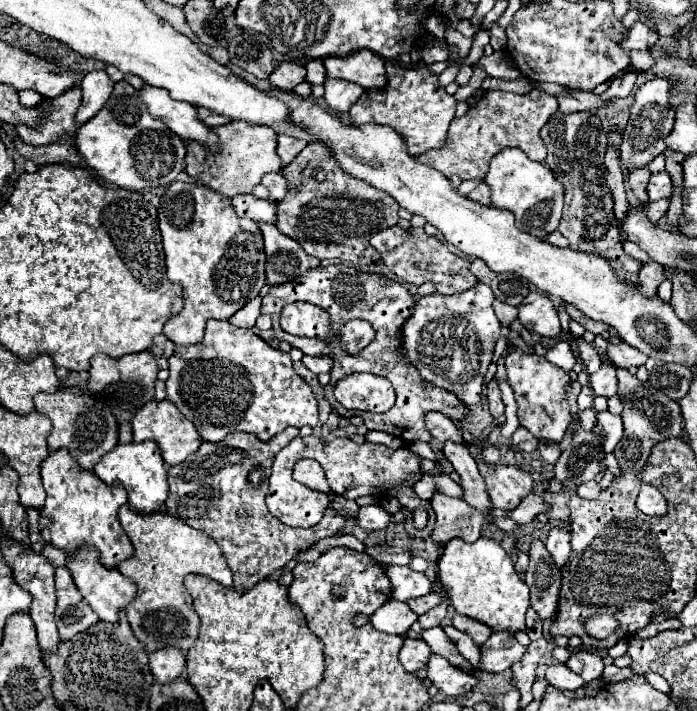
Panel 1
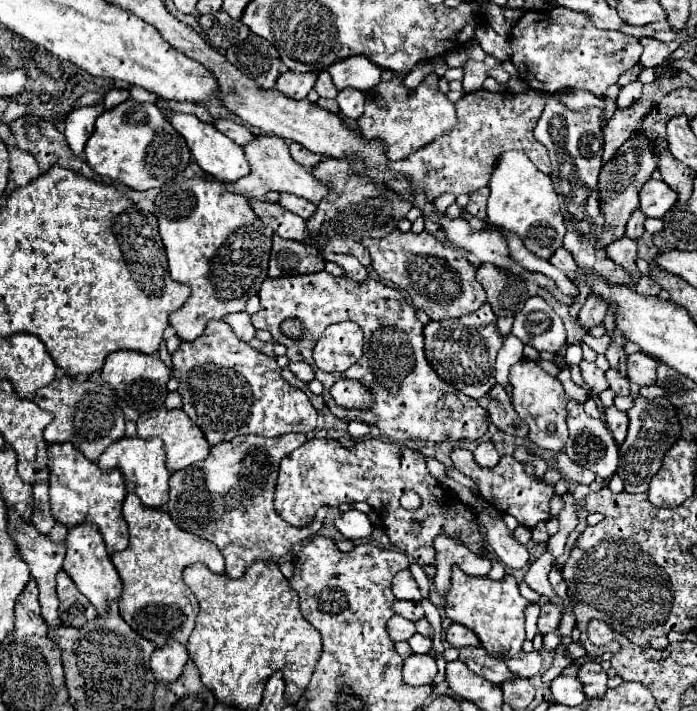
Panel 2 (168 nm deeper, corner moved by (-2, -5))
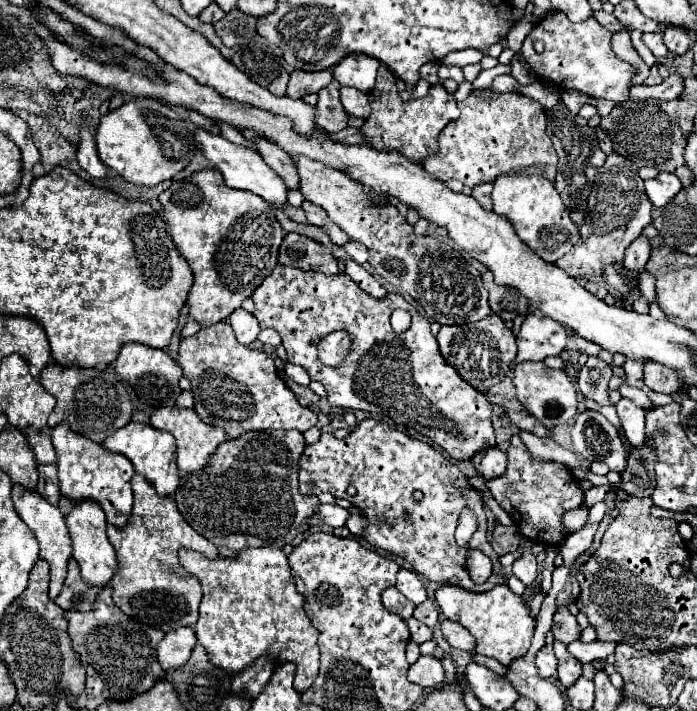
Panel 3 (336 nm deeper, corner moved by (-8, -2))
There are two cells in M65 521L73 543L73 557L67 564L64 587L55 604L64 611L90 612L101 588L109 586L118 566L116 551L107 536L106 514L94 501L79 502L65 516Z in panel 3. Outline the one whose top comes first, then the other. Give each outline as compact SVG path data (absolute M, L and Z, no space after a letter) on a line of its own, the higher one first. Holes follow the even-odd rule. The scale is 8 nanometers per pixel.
M94 501L79 502L65 516L65 521L73 543L73 557L78 562L84 582L100 589L109 586L117 572L118 558L107 536L106 514Z
M71 557L67 564L67 575L64 587L56 598L55 604L64 611L90 612L94 609L100 587L88 586L84 582L78 562Z

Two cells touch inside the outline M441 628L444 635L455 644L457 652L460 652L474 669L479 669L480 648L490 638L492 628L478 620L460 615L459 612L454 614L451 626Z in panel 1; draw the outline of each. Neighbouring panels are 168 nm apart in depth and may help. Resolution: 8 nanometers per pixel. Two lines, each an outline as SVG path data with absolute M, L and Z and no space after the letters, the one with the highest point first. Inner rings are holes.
M456 612L452 618L452 626L460 632L464 632L465 635L470 636L472 641L480 647L493 633L492 628L485 626L478 620L469 619L469 617L460 615Z
M452 625L442 626L441 628L444 631L444 635L455 644L457 652L460 652L461 656L464 656L474 669L479 669L481 647L475 644L470 636L465 635L464 632L460 632L460 630L457 630Z

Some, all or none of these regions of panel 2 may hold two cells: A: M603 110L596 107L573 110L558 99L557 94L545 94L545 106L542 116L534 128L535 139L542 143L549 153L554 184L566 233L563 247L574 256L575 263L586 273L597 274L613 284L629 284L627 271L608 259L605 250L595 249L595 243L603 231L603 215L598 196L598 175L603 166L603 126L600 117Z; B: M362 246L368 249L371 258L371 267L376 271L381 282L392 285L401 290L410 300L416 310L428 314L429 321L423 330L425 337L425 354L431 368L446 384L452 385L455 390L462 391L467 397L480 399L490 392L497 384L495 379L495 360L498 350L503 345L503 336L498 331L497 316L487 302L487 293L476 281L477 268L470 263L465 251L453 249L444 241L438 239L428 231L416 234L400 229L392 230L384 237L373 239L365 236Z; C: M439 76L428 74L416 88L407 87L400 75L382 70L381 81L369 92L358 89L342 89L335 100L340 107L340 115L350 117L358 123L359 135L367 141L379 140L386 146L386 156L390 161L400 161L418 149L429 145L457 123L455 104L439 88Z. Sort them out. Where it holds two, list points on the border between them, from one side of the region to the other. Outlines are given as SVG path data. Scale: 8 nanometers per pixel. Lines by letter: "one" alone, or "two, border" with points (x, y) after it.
A: one
B: two, border (486, 302), (472, 312), (465, 313), (456, 318), (431, 320)
C: two, border (366, 93), (364, 95), (363, 113), (357, 120)

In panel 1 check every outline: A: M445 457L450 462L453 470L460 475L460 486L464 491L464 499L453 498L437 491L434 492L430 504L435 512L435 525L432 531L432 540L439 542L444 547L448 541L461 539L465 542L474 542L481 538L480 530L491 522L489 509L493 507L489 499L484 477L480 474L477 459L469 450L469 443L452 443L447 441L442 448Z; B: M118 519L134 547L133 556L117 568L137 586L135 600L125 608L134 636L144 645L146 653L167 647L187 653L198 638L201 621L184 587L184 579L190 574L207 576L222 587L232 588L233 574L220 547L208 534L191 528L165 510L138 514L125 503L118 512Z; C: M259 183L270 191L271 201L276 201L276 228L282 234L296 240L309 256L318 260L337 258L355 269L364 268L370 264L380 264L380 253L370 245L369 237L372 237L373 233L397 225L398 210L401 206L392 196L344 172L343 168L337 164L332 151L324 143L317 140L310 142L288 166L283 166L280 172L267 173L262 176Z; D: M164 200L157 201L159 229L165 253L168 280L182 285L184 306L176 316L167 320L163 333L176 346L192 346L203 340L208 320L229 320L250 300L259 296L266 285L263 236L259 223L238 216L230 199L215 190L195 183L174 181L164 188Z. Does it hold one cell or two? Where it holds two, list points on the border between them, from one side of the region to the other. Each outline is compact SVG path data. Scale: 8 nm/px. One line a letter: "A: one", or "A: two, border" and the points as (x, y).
A: two, border (462, 499), (482, 514), (488, 515)
B: one
C: two, border (280, 171), (286, 181), (286, 191), (283, 197), (276, 203)
D: one

